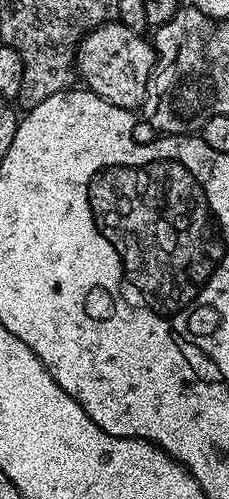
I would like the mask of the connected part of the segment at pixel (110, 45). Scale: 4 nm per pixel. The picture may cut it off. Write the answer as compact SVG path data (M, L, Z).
M119 23L101 25L87 33L76 50L76 73L82 76L81 84L98 93L116 107L137 110L146 98L150 74L154 72L154 46L142 33L130 30Z

